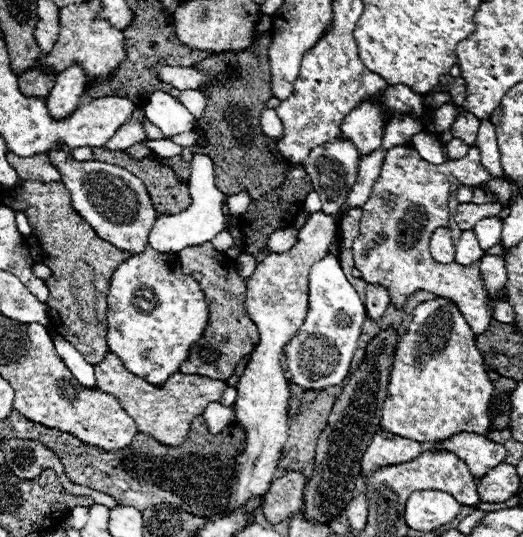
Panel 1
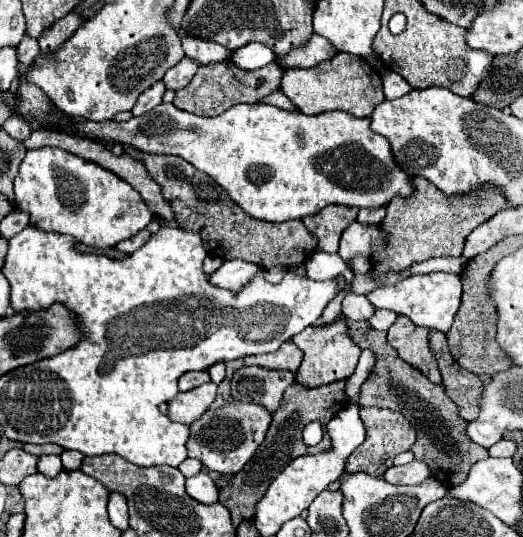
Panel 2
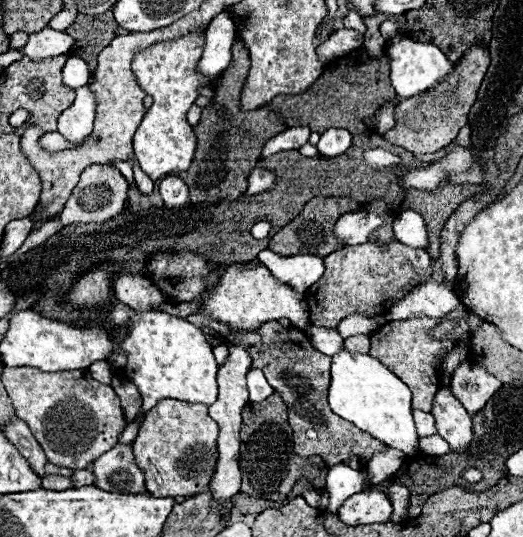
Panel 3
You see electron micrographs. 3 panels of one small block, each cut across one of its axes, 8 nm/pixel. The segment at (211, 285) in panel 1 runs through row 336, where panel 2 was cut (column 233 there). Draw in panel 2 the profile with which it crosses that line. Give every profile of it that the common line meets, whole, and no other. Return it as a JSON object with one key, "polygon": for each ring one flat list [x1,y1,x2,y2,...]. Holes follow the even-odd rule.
{"polygon":[[124,148,126,154,142,160,150,172,150,176,160,184,164,198,170,202,176,222,184,230,194,230,202,234,204,248,212,256,220,258,240,258,252,264,258,264,264,270,274,266,300,266,308,260,308,256,316,250,316,238,306,230,302,220,288,220,288,222,262,222,250,218,236,202,230,202,228,192,222,186,216,186,208,174,200,174,194,166,188,166,182,158,172,156,158,156,158,154,140,154,132,148]]}

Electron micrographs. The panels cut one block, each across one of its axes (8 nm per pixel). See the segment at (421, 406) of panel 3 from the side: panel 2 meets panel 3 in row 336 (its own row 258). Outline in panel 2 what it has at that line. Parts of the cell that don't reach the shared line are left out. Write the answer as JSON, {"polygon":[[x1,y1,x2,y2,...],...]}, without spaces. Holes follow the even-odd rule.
{"polygon":[[416,176,416,192,410,198,394,198,386,206,386,218,380,222,380,228,388,232,388,246,382,252,370,256,372,278,380,278,384,274,396,274,410,268,416,262,424,262,436,256,460,256,464,250,466,236,490,220,496,212,506,208,506,198,496,190,482,190,480,194,470,196,446,196,442,192,434,192,434,186]]}

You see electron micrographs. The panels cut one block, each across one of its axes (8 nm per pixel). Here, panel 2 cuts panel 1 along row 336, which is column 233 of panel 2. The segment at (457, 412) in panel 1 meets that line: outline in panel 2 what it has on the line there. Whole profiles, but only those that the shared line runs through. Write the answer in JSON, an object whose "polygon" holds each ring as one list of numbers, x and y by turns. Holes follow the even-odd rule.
{"polygon":[[232,402,222,406,220,410,206,410,196,422,190,424,188,438,188,454,202,462,206,470,214,470,218,474,236,474,244,468,244,464,256,454,262,444,272,414,260,404,244,404]]}

